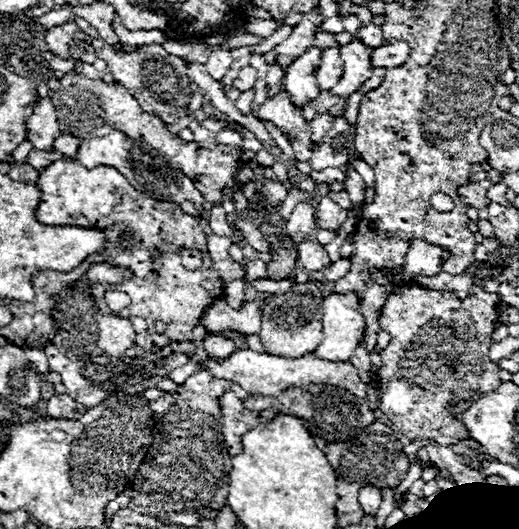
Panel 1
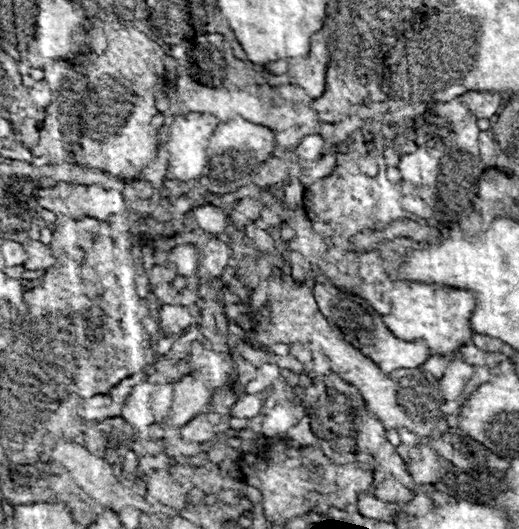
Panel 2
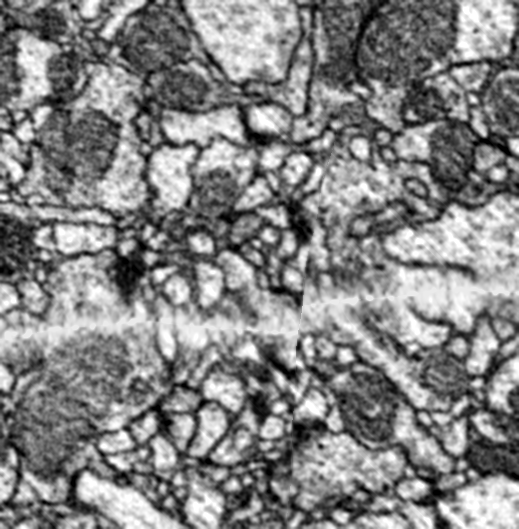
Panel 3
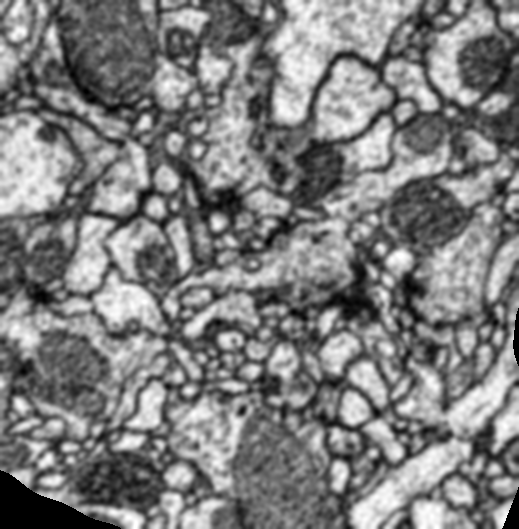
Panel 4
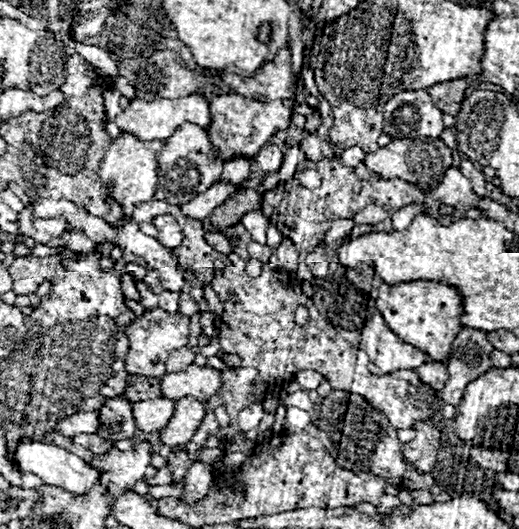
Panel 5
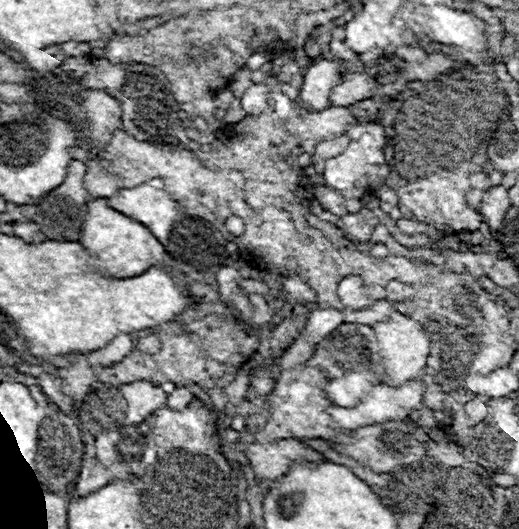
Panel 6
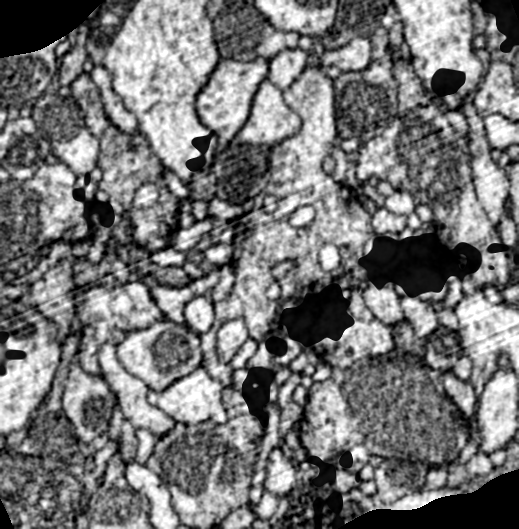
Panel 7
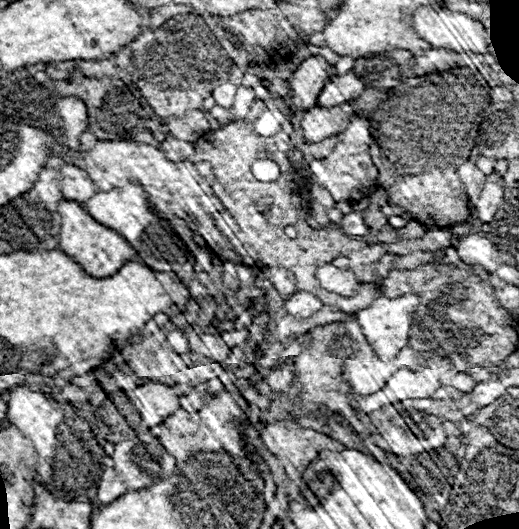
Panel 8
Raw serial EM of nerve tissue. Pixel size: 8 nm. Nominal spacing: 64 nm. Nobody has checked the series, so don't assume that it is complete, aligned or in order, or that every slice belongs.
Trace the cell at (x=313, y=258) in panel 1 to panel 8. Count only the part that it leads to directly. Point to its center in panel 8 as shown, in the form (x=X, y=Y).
(x=336, y=279)

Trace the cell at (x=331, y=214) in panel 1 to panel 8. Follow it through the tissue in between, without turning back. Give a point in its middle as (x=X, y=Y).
(x=353, y=223)

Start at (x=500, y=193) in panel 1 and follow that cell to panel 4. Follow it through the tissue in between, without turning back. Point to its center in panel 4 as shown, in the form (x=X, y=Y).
(x=172, y=501)

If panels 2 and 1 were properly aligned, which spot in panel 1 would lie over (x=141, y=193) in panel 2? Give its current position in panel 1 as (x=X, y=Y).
(x=385, y=271)

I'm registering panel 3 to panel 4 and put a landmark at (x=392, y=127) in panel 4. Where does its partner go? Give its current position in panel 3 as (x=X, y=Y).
(x=436, y=344)

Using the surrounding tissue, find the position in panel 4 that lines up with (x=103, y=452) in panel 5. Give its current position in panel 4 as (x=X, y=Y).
(x=368, y=472)

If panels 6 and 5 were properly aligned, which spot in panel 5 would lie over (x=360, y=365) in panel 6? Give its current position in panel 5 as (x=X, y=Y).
(x=168, y=160)

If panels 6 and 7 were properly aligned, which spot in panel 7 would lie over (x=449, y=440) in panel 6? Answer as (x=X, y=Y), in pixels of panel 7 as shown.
(x=108, y=461)

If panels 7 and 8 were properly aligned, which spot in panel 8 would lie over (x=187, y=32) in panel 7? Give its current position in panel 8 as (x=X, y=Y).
(x=22, y=275)

